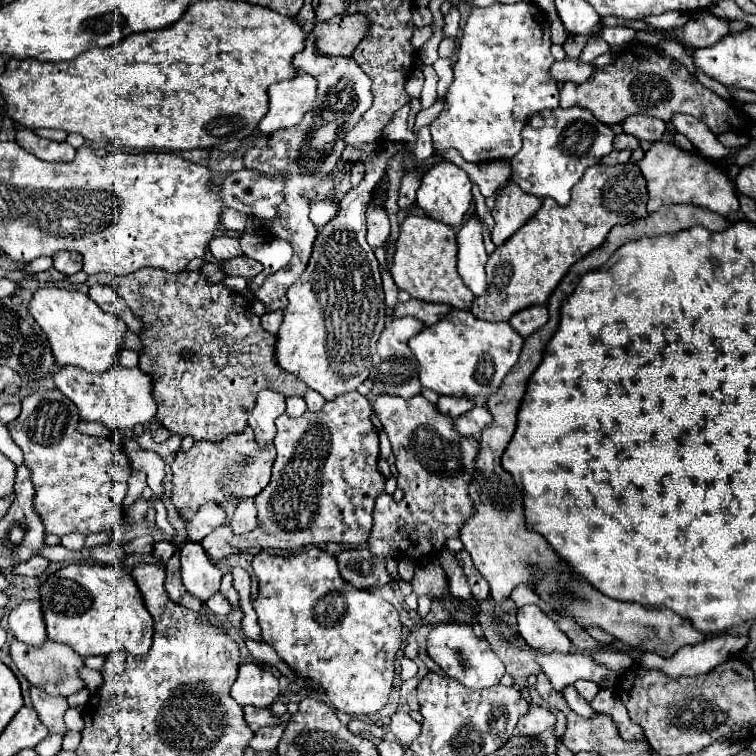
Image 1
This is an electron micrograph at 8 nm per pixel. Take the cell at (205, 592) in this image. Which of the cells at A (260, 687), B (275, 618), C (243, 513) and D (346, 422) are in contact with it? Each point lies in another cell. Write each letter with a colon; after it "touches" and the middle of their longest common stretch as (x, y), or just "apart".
A: apart
B: apart
C: apart
D: touches (205, 553)

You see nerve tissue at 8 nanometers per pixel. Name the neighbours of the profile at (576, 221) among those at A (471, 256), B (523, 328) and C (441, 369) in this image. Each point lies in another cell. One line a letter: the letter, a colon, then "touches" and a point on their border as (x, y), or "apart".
A: touches (486, 279)
B: touches (525, 309)
C: touches (485, 319)

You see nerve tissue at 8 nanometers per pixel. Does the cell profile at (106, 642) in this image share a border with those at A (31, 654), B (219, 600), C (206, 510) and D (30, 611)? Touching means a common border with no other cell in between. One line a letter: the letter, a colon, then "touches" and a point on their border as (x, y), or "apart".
A: touches (66, 645)
B: apart
C: apart
D: touches (43, 618)

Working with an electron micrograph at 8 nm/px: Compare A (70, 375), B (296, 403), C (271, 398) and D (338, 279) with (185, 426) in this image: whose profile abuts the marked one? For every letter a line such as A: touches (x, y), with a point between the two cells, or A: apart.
A: touches (151, 390)
B: touches (295, 395)
C: touches (256, 398)
D: touches (286, 370)

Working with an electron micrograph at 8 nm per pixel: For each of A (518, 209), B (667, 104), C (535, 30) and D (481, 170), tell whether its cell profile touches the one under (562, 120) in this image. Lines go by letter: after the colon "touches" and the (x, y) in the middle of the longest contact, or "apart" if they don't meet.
A: touches (523, 191)
B: touches (587, 110)
C: touches (525, 125)
D: touches (510, 169)

